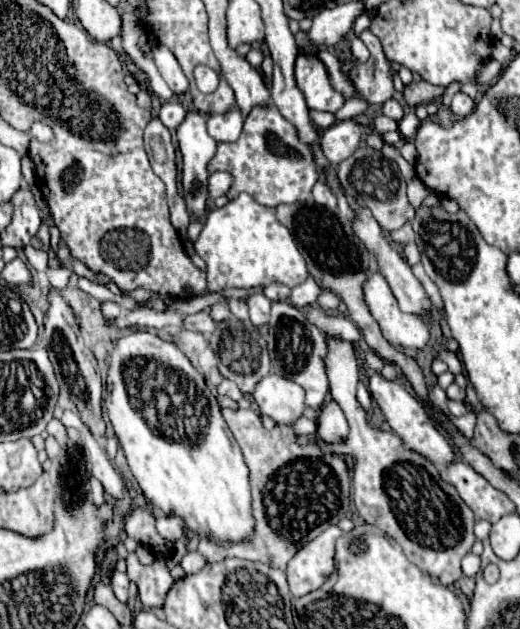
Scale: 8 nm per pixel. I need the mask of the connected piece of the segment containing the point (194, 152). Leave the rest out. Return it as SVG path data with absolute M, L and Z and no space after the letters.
M188 111L186 119L180 123L178 127L178 145L180 145L180 153L182 153L182 187L184 187L184 199L188 205L188 211L192 215L202 215L206 209L206 183L208 183L208 171L206 171L206 163L214 157L216 151L216 141L208 135L206 131L206 119L198 113L198 111Z

